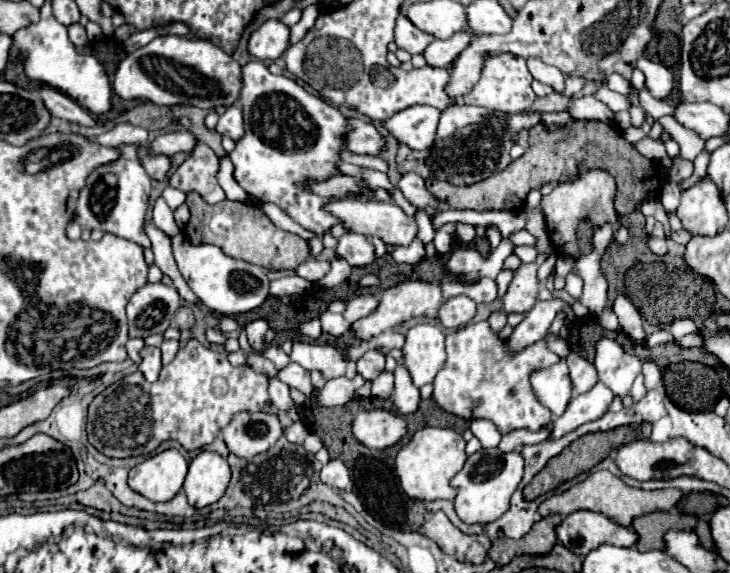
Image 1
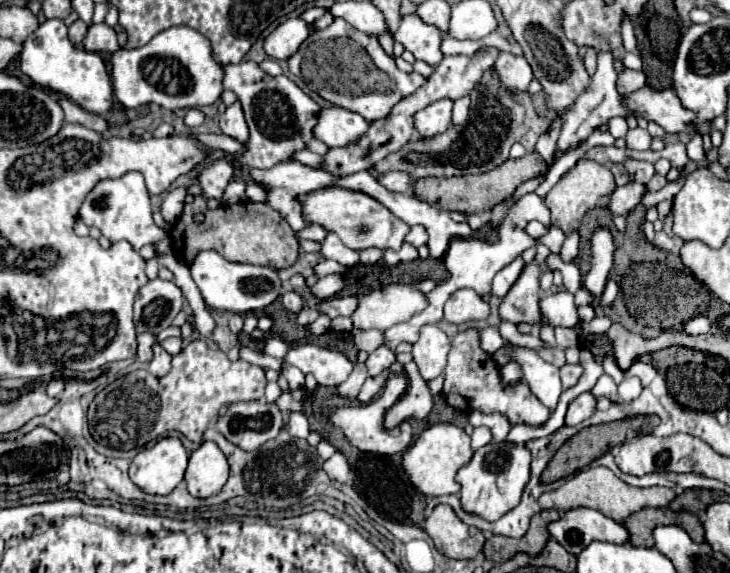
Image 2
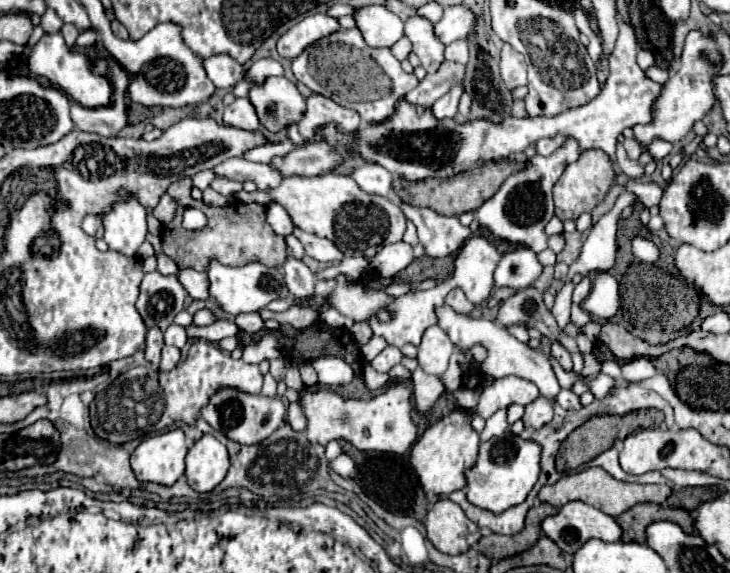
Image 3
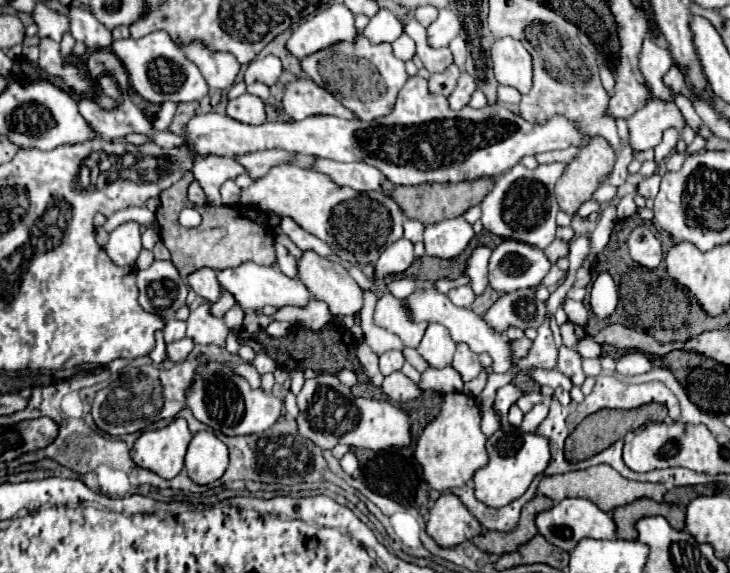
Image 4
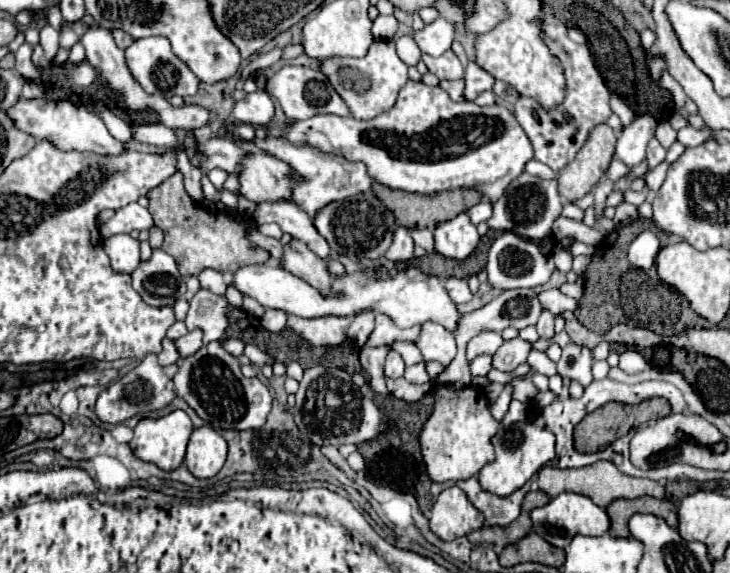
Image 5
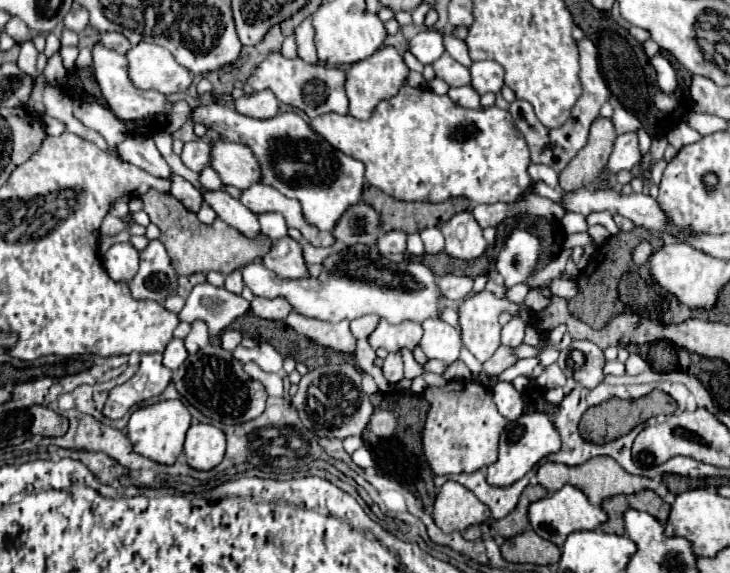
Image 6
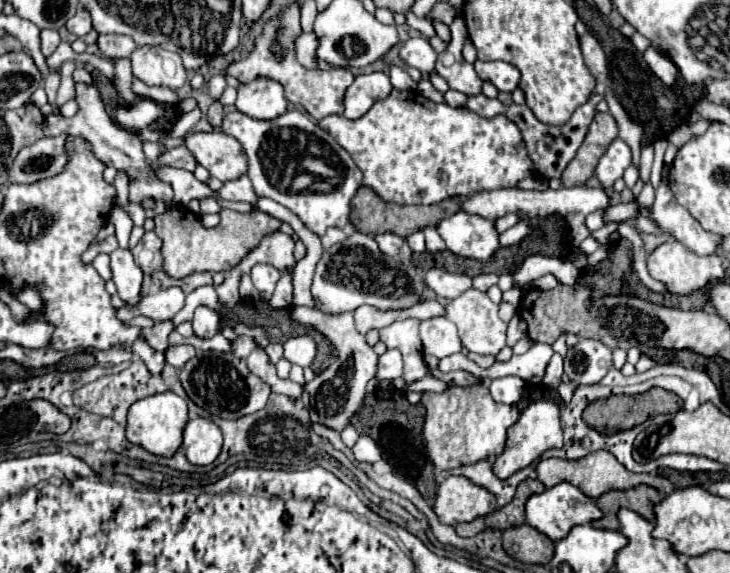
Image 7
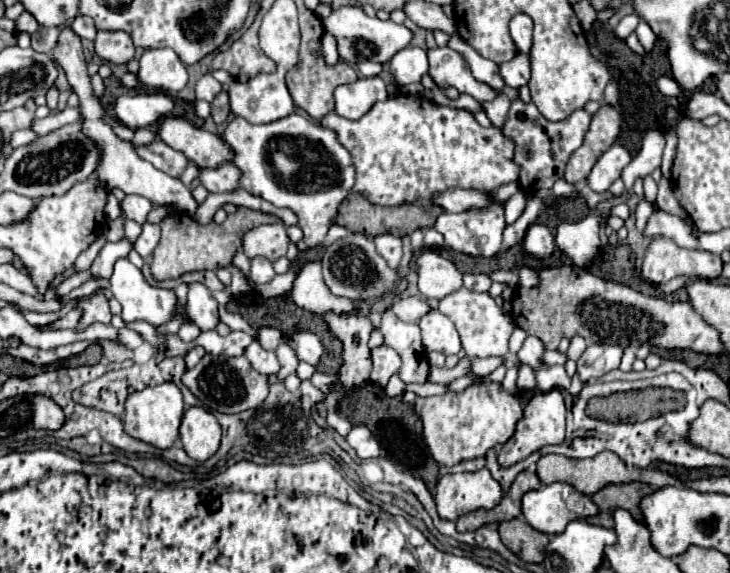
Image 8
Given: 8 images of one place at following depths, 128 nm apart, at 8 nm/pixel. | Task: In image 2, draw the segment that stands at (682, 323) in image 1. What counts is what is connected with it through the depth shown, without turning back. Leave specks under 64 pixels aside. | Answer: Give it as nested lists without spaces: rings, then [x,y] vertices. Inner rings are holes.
[[[696,316],[694,320],[686,322],[682,326],[682,330],[688,332],[688,334],[708,334],[712,330],[712,320],[706,318],[706,316]]]

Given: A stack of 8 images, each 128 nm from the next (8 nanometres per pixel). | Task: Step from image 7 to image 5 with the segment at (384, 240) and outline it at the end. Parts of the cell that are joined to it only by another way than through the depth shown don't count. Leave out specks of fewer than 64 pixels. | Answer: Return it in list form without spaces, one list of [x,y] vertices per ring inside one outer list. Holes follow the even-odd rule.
[[[396,228],[394,232],[394,240],[390,244],[390,248],[386,250],[386,258],[394,260],[394,262],[408,262],[414,254],[414,242],[410,238],[410,232],[406,228]]]

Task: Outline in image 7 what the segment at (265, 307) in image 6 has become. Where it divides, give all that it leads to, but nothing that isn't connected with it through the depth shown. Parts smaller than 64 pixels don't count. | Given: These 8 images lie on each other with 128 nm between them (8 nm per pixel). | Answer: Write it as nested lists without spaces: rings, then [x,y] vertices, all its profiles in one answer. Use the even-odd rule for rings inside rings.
[[[292,268],[282,272],[282,276],[276,284],[276,292],[270,298],[272,308],[288,308],[290,304],[292,304]]]

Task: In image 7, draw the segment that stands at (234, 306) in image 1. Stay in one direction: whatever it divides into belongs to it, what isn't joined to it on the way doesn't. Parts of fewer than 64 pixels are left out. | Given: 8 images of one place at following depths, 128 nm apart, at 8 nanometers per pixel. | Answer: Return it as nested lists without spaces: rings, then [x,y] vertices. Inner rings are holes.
[[[354,232],[352,238],[334,244],[322,254],[322,260],[316,268],[312,294],[316,298],[316,308],[328,314],[340,314],[356,310],[362,304],[370,304],[380,310],[410,308],[420,302],[422,288],[424,278],[416,272],[414,266],[406,266],[396,258],[382,254],[370,234]],[[256,264],[250,272],[254,286],[258,288],[262,300],[270,300],[274,294],[274,286],[280,278],[280,272],[276,268],[270,268],[270,264]]]

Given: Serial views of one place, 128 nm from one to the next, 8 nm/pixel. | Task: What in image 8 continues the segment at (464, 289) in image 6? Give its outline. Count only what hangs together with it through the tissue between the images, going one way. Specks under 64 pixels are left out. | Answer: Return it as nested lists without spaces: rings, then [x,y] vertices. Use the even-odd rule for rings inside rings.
[[[434,250],[418,256],[418,290],[426,298],[444,298],[462,288],[462,272]]]

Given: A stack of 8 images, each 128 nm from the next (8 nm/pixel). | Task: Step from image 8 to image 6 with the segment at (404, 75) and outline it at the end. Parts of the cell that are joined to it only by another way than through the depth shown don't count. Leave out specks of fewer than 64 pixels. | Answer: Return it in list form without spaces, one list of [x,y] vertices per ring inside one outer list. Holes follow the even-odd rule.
[[[424,30],[420,34],[416,34],[410,40],[410,48],[408,48],[424,66],[432,64],[434,60],[438,60],[438,56],[442,56],[444,52],[444,44],[442,44],[442,36],[434,30]]]

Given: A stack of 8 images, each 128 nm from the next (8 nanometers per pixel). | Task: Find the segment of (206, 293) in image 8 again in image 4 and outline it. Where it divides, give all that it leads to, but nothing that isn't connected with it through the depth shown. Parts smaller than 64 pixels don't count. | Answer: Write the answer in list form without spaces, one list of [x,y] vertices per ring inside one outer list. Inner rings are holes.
[[[190,338],[174,340],[174,342],[170,342],[170,344],[166,346],[168,358],[170,358],[172,362],[184,362],[184,360],[188,358],[188,354],[192,352],[192,348],[194,348],[194,342],[192,342]]]

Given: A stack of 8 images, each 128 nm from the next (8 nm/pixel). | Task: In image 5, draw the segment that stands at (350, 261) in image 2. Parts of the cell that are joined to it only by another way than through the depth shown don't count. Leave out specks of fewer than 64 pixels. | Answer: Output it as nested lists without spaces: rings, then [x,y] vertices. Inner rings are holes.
[[[274,200],[274,204],[258,204],[254,220],[256,224],[276,222],[282,228],[282,232],[306,242],[306,246],[320,258],[326,258],[330,254],[328,242],[318,234],[310,216],[306,216],[306,212],[302,212],[294,204],[294,200]]]

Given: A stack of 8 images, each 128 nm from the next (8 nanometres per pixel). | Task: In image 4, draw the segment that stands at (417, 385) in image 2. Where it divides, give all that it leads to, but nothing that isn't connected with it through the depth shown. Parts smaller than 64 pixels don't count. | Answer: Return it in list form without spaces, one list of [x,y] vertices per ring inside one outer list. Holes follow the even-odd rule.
[[[428,368],[422,374],[422,380],[418,384],[422,390],[434,390],[440,394],[448,394],[448,392],[460,392],[464,388],[464,382],[460,378],[460,374],[452,368]]]

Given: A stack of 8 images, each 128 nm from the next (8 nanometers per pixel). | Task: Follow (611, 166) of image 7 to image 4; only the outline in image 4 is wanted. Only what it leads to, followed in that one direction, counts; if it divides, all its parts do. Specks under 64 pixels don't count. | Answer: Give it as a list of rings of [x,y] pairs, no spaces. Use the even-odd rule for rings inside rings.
[[[652,98],[644,108],[628,118],[628,146],[632,152],[654,148],[662,140],[666,128],[684,128],[684,118],[674,102],[662,102]]]

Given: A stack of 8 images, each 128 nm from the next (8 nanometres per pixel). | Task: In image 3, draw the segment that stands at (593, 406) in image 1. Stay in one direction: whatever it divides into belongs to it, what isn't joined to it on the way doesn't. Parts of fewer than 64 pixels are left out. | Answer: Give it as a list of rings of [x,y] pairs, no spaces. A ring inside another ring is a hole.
[[[566,388],[560,390],[560,394],[556,396],[556,402],[558,402],[562,408],[566,408],[566,410],[578,410],[578,408],[582,408],[578,396],[576,396],[572,390],[566,390]]]

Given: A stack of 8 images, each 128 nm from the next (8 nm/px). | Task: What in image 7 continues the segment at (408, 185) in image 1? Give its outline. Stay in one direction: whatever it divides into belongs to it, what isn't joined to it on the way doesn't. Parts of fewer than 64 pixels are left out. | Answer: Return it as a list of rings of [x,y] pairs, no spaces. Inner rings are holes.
[[[120,58],[114,60],[116,66],[116,78],[114,78],[114,86],[118,92],[128,92],[130,84],[132,84],[132,70],[130,70],[130,60],[128,58]],[[234,110],[226,114],[222,132],[242,144],[256,196],[272,198],[290,208],[316,236],[324,236],[330,226],[344,228],[348,224],[350,200],[362,186],[362,172],[350,154],[314,120],[298,110],[288,110],[276,120],[254,120]]]

